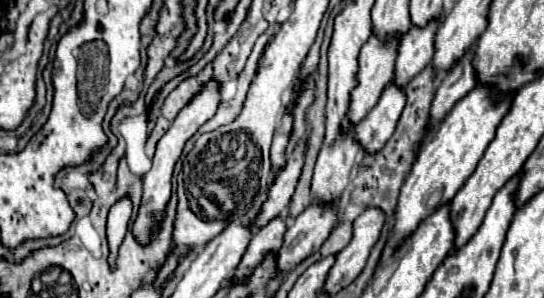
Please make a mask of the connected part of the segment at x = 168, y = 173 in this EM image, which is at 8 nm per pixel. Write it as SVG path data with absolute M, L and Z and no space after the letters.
M209 81L205 85L205 89L187 107L181 109L177 119L171 123L169 131L157 143L157 151L155 151L155 157L153 157L153 167L143 179L143 199L141 199L137 219L133 223L133 235L135 235L135 241L139 245L149 245L153 241L153 235L157 235L161 231L161 223L165 219L165 211L167 211L167 205L169 205L169 199L171 199L171 177L173 177L175 163L179 161L185 143L197 133L197 129L205 121L209 121L215 115L217 105L219 105L219 85L215 81Z

